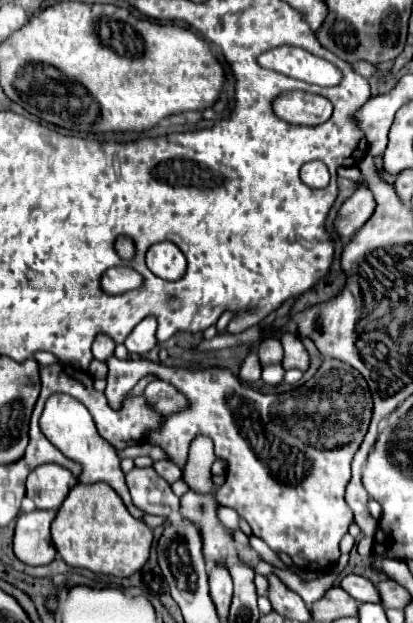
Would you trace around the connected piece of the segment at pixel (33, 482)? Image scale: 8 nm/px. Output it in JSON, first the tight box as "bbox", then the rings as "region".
{"bbox":[26,465,76,509],"region":[[[40,465],[36,467],[26,481],[26,497],[36,503],[36,509],[58,509],[76,485],[76,477],[60,465]]]}

